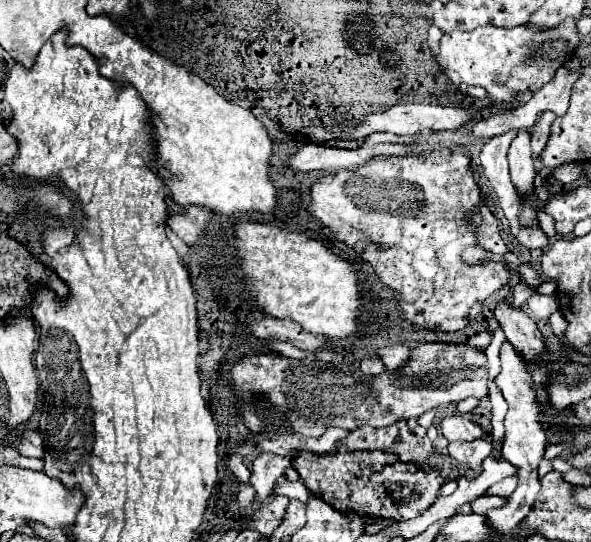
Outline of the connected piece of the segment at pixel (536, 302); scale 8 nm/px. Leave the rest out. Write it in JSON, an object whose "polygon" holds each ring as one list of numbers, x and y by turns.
{"polygon":[[555,293,553,295,533,295,527,301,527,305,535,319,547,319,551,313,559,311,559,299]]}

